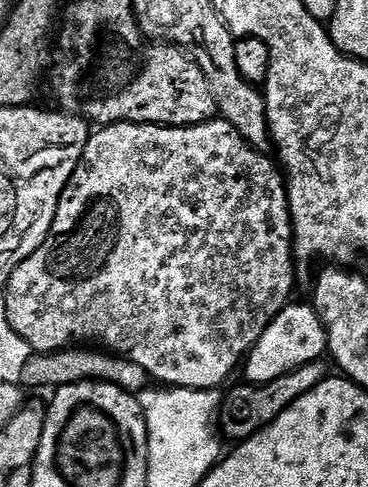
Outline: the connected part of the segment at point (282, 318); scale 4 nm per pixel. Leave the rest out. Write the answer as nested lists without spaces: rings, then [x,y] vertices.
[[[290,303],[274,315],[261,338],[254,343],[243,361],[244,380],[250,385],[262,385],[279,379],[279,375],[294,373],[309,361],[324,358],[327,353],[325,325],[312,304]]]

